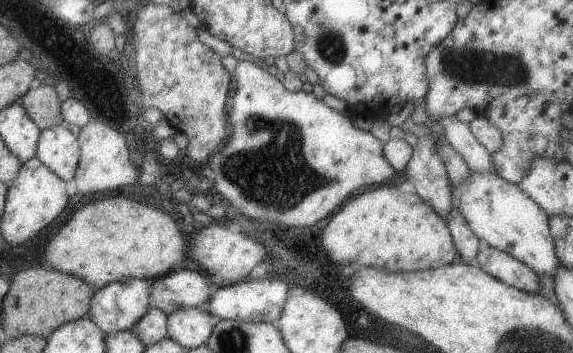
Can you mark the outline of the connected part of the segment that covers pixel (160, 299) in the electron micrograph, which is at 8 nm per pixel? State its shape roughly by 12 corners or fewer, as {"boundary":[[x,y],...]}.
{"boundary":[[178,269],[152,281],[154,309],[204,307],[204,273]]}

